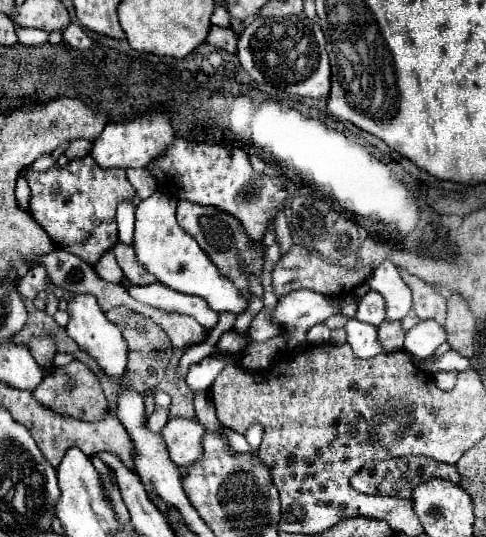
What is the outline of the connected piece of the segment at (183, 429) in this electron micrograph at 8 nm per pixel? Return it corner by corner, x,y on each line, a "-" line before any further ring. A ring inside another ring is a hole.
170,417
162,429
162,437
168,445
172,461
182,469
202,457
204,427
196,419

